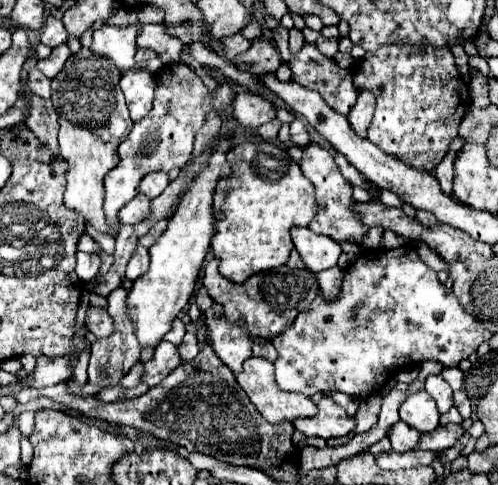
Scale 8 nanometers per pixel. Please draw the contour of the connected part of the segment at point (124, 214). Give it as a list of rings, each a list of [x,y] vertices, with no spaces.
[[[138,193],[128,205],[124,205],[118,213],[120,223],[140,223],[146,217],[150,217],[150,199],[144,197],[144,193]]]

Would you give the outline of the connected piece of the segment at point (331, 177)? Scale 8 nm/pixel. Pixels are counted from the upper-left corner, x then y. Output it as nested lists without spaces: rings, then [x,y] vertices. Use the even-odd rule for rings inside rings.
[[[310,143],[306,149],[304,149],[304,157],[300,161],[300,167],[302,167],[302,173],[314,183],[314,189],[316,189],[316,201],[318,201],[318,213],[314,215],[314,219],[310,221],[310,229],[314,233],[322,233],[322,235],[328,235],[332,237],[336,243],[344,243],[344,241],[350,241],[350,243],[362,243],[366,233],[368,233],[368,227],[360,221],[358,213],[356,213],[356,199],[352,197],[352,183],[346,181],[338,169],[338,165],[334,163],[334,157],[328,149],[316,145],[316,143]]]

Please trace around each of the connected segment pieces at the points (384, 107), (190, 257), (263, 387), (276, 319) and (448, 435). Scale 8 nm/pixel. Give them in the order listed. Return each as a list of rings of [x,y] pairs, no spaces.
[[[382,45],[382,49],[378,49],[376,53],[366,53],[366,63],[360,61],[360,65],[358,65],[356,71],[354,71],[354,85],[356,85],[356,89],[370,89],[370,91],[376,93],[376,111],[374,111],[374,119],[372,119],[372,123],[370,123],[370,127],[368,127],[368,137],[370,137],[370,141],[374,141],[376,145],[380,145],[382,151],[386,151],[388,155],[402,157],[408,165],[412,165],[414,169],[422,169],[422,171],[434,171],[434,169],[436,169],[436,165],[438,165],[438,163],[442,161],[442,157],[446,155],[450,141],[458,135],[458,125],[460,125],[464,113],[466,113],[468,107],[472,105],[470,89],[468,89],[468,85],[458,77],[456,63],[454,63],[454,57],[452,57],[450,49],[424,49],[424,53],[422,53],[422,49],[398,47],[398,45]]]
[[[222,141],[210,161],[202,167],[200,175],[192,181],[184,197],[180,199],[174,215],[168,221],[168,229],[160,235],[160,239],[148,249],[150,251],[150,269],[142,277],[132,283],[128,293],[128,317],[134,325],[134,335],[140,343],[140,349],[156,347],[162,337],[170,331],[172,321],[188,303],[190,295],[194,293],[194,285],[198,279],[198,269],[204,263],[204,257],[210,247],[210,239],[214,235],[214,209],[212,209],[212,195],[216,183],[230,173],[226,163],[226,151],[230,149],[230,141]]]
[[[250,357],[250,359],[246,359],[242,373],[236,375],[236,381],[246,391],[246,395],[250,397],[254,407],[260,411],[260,415],[264,419],[268,419],[270,423],[294,421],[296,417],[312,417],[318,411],[316,405],[310,401],[310,397],[304,397],[302,393],[292,393],[292,391],[280,389],[276,385],[276,381],[274,381],[274,363],[264,359],[264,357]]]
[[[210,259],[204,267],[204,277],[202,283],[208,289],[210,297],[214,303],[220,303],[226,311],[226,317],[230,321],[238,321],[240,317],[246,319],[248,331],[252,335],[272,339],[280,335],[292,321],[294,317],[304,311],[316,297],[316,283],[310,281],[310,275],[300,269],[288,269],[286,265],[280,269],[270,269],[256,273],[248,277],[242,285],[228,281],[220,271],[218,271],[220,259]]]
[[[448,423],[436,431],[421,435],[419,450],[442,451],[452,447],[464,435],[464,427],[460,423]]]

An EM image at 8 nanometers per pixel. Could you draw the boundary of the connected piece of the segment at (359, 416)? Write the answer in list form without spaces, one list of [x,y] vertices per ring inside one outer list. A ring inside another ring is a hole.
[[[372,395],[372,397],[368,397],[366,401],[360,403],[358,413],[356,413],[356,429],[354,429],[354,433],[364,433],[378,421],[380,405],[382,405],[380,395]]]

